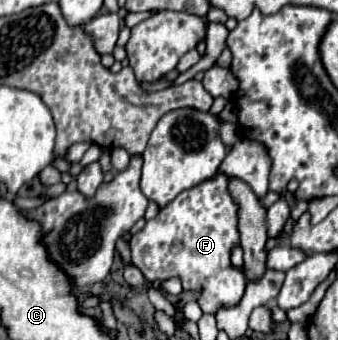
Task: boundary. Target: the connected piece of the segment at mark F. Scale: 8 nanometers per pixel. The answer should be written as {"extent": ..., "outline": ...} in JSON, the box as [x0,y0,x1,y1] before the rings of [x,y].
{"extent":[131,176,245,314],"outline":[[[217,176],[215,180],[205,180],[199,186],[193,186],[189,190],[183,190],[171,204],[159,210],[159,214],[151,220],[147,220],[145,228],[133,234],[131,238],[131,262],[141,268],[143,276],[153,280],[169,280],[173,276],[181,278],[183,290],[201,290],[199,304],[203,312],[215,314],[221,306],[233,306],[241,300],[245,292],[245,276],[241,270],[235,270],[231,266],[231,248],[239,244],[239,232],[237,232],[237,204],[227,192],[227,178]]]}

